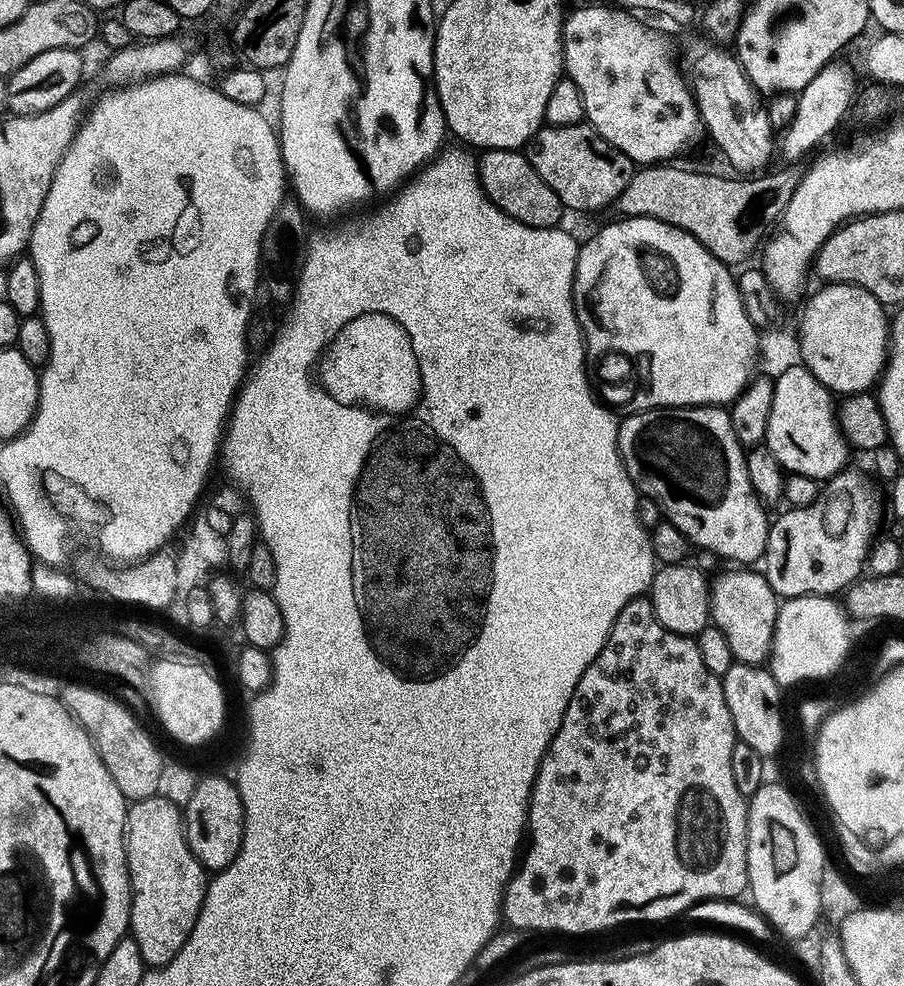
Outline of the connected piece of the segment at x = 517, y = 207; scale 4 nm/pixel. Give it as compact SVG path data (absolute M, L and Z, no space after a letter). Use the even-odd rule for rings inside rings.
M490 148L481 151L478 156L480 181L484 193L510 218L535 228L555 228L563 221L566 209L561 204L558 194L542 182L538 170L528 161L523 151L511 148Z

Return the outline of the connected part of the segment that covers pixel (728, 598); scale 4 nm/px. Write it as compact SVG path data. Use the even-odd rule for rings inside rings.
M736 571L740 572L724 572L717 580L711 581L711 623L716 624L718 630L722 630L722 634L726 634L726 642L730 642L733 661L763 665L772 655L774 626L781 601L771 588L763 571Z

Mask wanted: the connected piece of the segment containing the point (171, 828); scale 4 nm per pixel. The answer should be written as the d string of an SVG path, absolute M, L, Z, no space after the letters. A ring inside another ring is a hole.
M155 795L145 800L137 800L128 809L128 822L126 825L126 847L128 849L128 877L132 883L132 909L130 910L130 936L133 938L141 951L141 957L145 965L161 968L164 964L168 964L178 954L178 950L182 950L184 943L190 938L190 930L194 930L194 922L198 922L198 914L204 905L204 895L208 889L209 873L198 862L198 858L194 858L194 854L188 845L188 839L184 837L184 817L182 815L181 805L168 801L166 798Z

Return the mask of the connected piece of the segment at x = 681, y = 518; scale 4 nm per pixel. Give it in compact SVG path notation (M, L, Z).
M720 406L682 407L633 412L626 416L618 424L618 450L637 493L658 502L663 519L678 526L697 549L704 548L700 550L721 561L737 560L740 566L755 565L752 563L759 561L767 550L769 509L754 486L750 486L746 452L730 426L728 412Z

